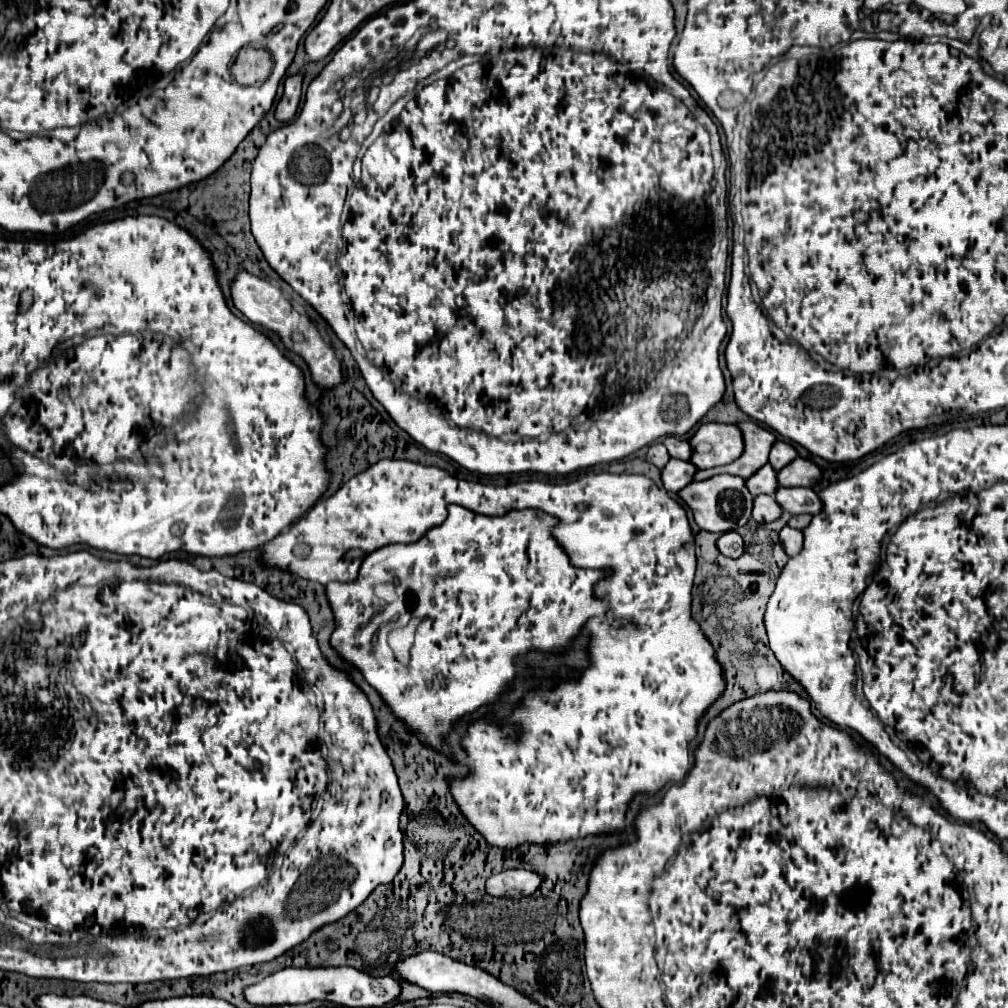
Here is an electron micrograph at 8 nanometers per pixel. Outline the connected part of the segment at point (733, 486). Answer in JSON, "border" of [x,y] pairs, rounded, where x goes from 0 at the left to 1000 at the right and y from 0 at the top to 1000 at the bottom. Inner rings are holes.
{"border":[[[709,471],[701,477],[688,477],[680,485],[674,487],[676,495],[686,503],[689,519],[699,527],[727,527],[731,523],[739,523],[745,515],[747,505],[747,491],[743,489],[739,477],[729,471]]]}

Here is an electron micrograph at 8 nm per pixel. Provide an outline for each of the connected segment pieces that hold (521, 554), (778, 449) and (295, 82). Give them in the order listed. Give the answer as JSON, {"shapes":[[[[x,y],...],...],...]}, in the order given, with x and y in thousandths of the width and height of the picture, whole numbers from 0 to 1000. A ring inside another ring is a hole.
{"shapes":[[[[445,501],[445,513],[430,523],[426,529],[422,529],[416,537],[412,539],[404,539],[404,541],[382,541],[380,545],[374,545],[370,549],[366,549],[362,555],[360,555],[360,561],[356,564],[356,572],[352,574],[352,578],[324,578],[322,584],[324,584],[324,594],[328,596],[328,606],[332,608],[332,626],[328,630],[328,642],[336,648],[338,656],[342,658],[348,658],[350,662],[358,662],[358,670],[360,674],[376,688],[376,691],[380,693],[380,697],[388,703],[388,707],[400,715],[400,719],[408,721],[408,727],[412,727],[412,731],[416,731],[416,735],[420,737],[428,737],[428,741],[441,749],[443,753],[449,753],[449,745],[445,739],[441,739],[441,729],[445,729],[453,717],[461,711],[461,709],[467,709],[471,705],[475,705],[477,701],[483,701],[483,699],[491,699],[495,695],[495,691],[503,689],[507,684],[509,684],[509,676],[513,674],[515,670],[515,662],[511,660],[509,652],[515,652],[515,650],[521,650],[525,646],[537,646],[537,648],[561,648],[564,644],[564,640],[568,638],[570,630],[574,630],[582,616],[586,612],[594,612],[596,616],[604,616],[604,598],[600,592],[592,592],[590,590],[590,580],[598,574],[602,574],[606,570],[606,564],[576,564],[576,563],[570,563],[566,561],[566,553],[563,551],[563,547],[555,541],[555,537],[549,533],[549,525],[551,525],[551,519],[553,515],[547,513],[547,511],[541,511],[539,507],[533,507],[533,505],[507,505],[503,507],[499,513],[483,513],[483,511],[473,511],[469,507],[463,507],[461,503],[457,501]],[[380,578],[390,578],[392,586],[394,586],[394,596],[390,598],[384,598],[380,594],[374,594],[372,592],[372,582],[380,580]],[[408,612],[414,612],[418,618],[414,622],[414,628],[412,628],[412,638],[408,642],[408,660],[406,662],[400,662],[392,652],[390,652],[390,646],[388,642],[384,640],[384,628],[390,624],[390,622],[400,622],[404,620],[404,616]],[[428,672],[430,674],[430,682],[424,684],[420,674]]],[[[769,438],[769,441],[765,443],[765,451],[763,451],[763,459],[769,467],[777,465],[779,461],[783,461],[787,455],[791,455],[791,447],[781,439],[781,438]]],[[[301,72],[289,74],[283,80],[283,92],[273,108],[273,118],[279,122],[287,122],[297,108],[299,102],[299,86],[301,86]]]]}

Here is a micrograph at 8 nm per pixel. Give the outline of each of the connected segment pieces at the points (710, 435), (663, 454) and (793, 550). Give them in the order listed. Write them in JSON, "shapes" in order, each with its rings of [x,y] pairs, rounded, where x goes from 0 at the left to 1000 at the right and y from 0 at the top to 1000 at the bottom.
{"shapes":[[[[697,420],[684,439],[688,443],[686,459],[693,465],[721,461],[733,455],[739,445],[733,424],[719,420]]],[[[650,439],[650,441],[646,441],[644,447],[642,447],[642,457],[648,459],[648,461],[652,461],[654,465],[658,465],[664,455],[666,455],[666,451],[662,449],[662,445],[660,445],[658,439]]],[[[777,523],[773,533],[775,533],[775,541],[783,553],[789,553],[797,545],[797,529],[791,525]]]]}

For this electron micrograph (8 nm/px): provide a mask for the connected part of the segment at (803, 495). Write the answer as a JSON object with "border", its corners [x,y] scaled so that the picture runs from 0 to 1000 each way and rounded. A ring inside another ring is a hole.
{"border":[[[773,483],[769,495],[785,511],[795,511],[795,509],[811,511],[816,505],[814,495],[803,483]]]}

